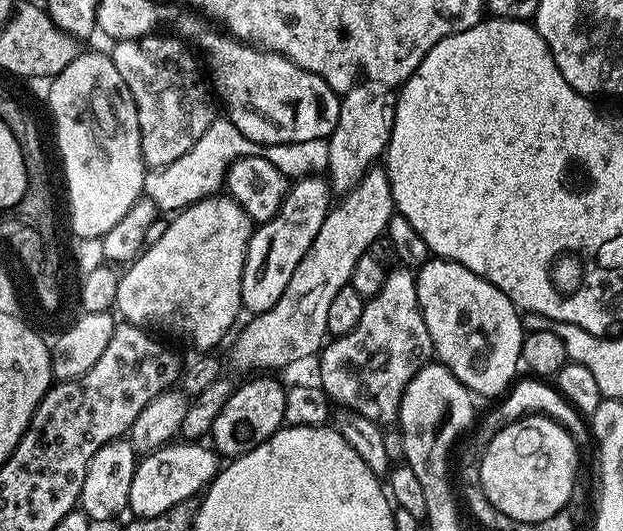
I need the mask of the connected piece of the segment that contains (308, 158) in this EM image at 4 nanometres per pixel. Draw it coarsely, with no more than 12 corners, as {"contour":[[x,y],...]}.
{"contour":[[216,120],[142,193],[170,216],[260,156],[297,180],[326,172],[325,138],[262,146]]}

